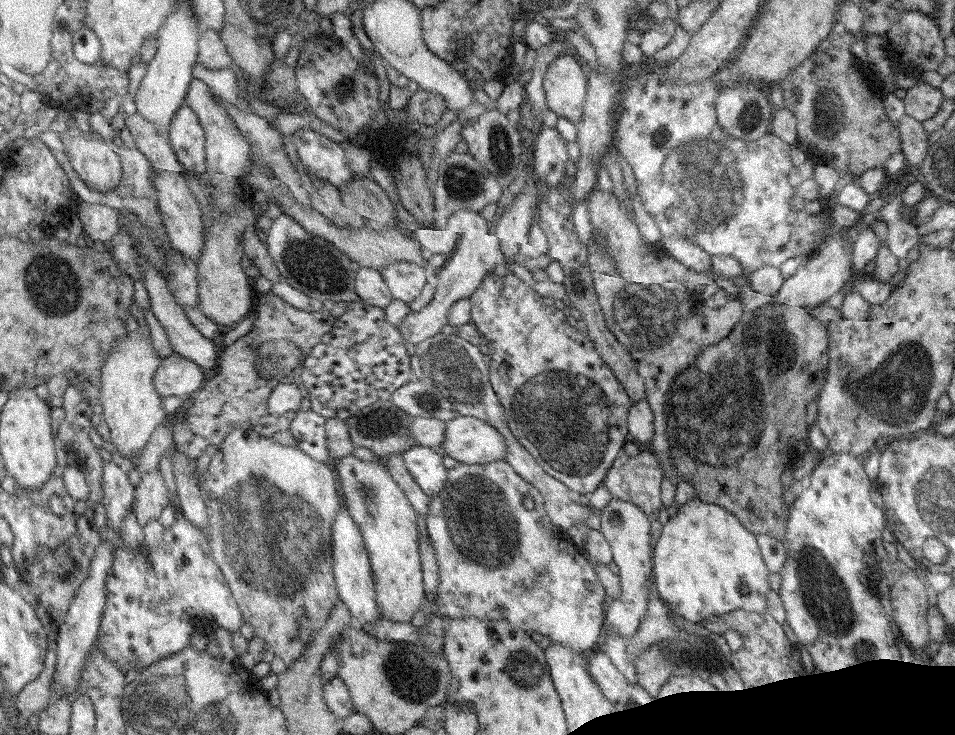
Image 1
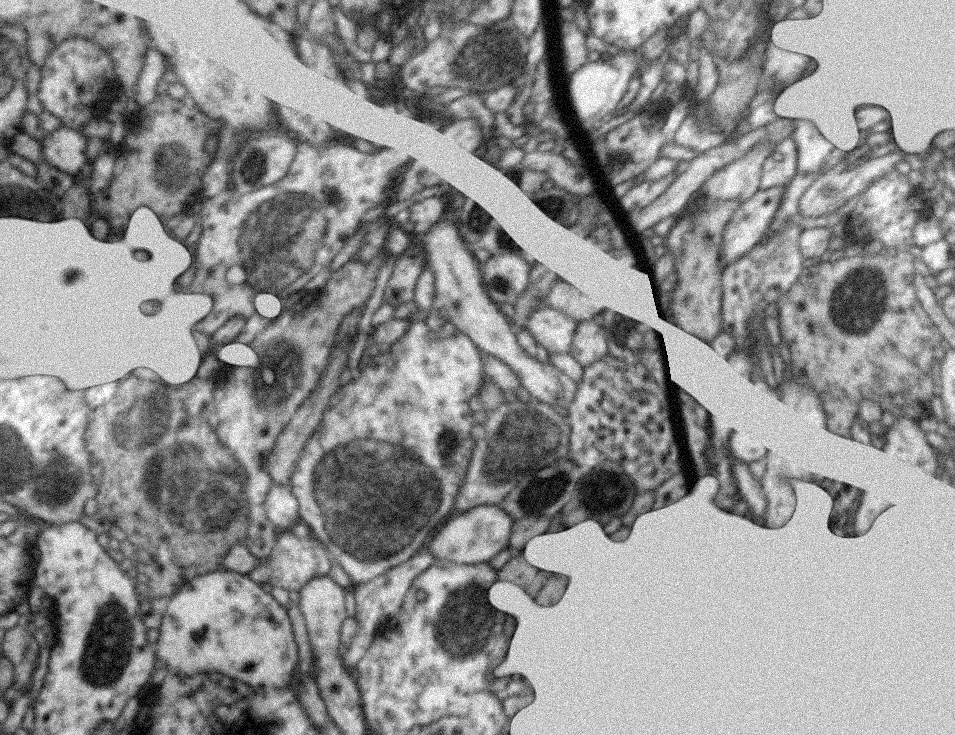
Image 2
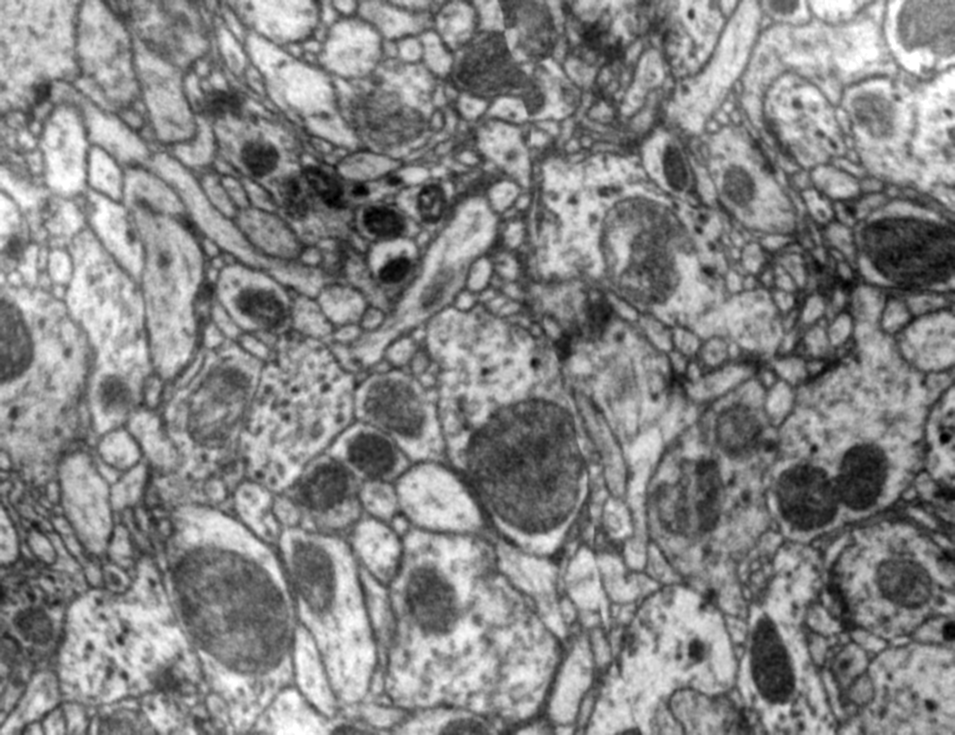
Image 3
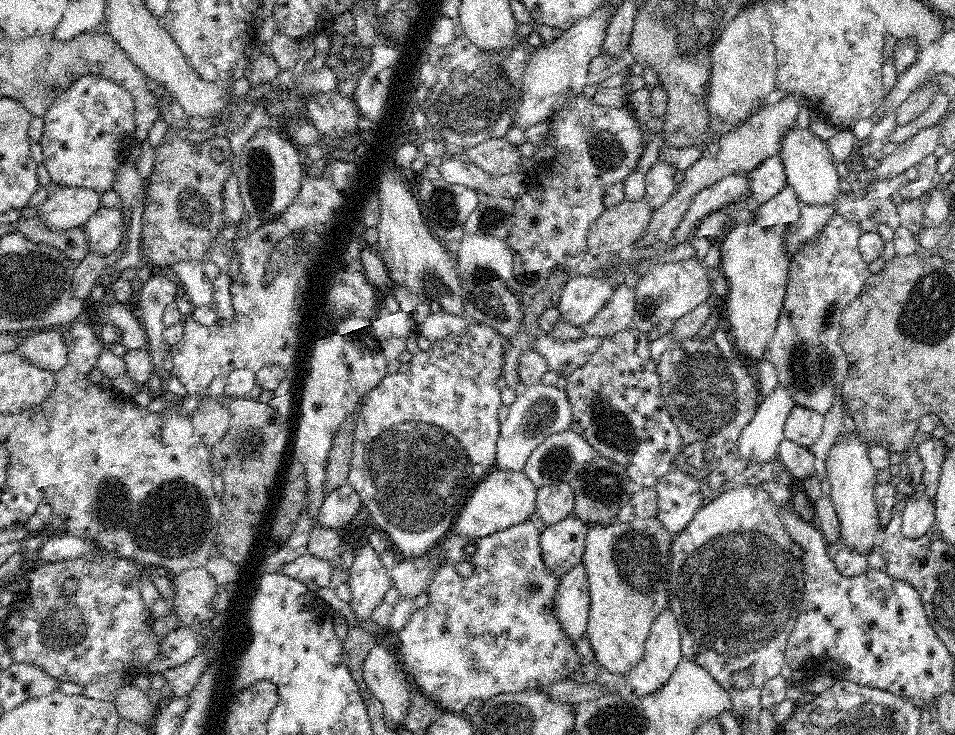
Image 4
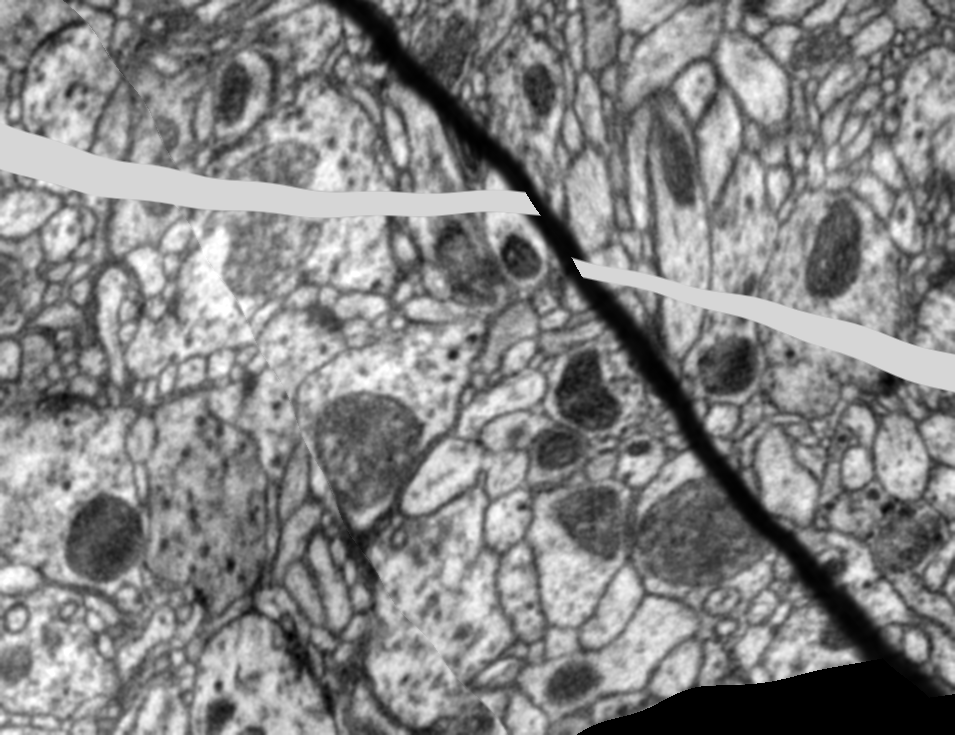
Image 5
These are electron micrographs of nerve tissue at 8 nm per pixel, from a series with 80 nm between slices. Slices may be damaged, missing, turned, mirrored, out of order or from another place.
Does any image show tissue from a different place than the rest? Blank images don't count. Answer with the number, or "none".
none

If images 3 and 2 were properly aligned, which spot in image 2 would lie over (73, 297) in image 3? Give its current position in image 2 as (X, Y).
(799, 264)

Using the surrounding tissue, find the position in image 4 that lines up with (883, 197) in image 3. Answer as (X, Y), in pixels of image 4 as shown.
(31, 221)

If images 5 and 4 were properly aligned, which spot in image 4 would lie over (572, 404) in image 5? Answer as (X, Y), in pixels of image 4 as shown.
(601, 426)

